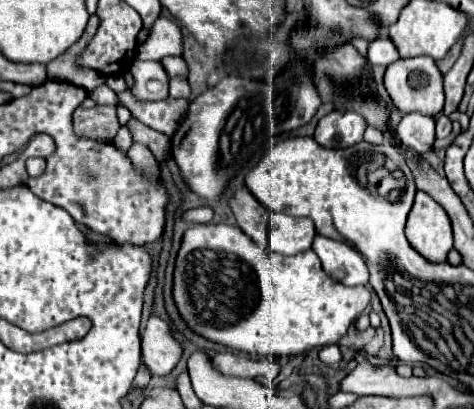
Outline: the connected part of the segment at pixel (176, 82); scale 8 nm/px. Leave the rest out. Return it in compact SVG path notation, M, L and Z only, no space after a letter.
M174 77L169 83L169 96L171 98L189 98L191 88L187 78Z

